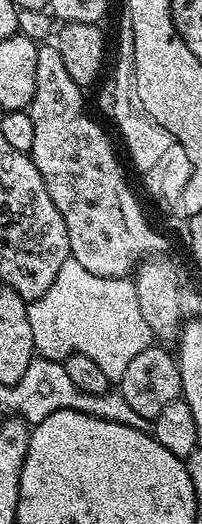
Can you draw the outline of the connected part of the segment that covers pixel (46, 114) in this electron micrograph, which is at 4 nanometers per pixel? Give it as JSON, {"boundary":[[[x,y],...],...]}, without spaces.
{"boundary":[[[51,43],[40,44],[35,94],[29,106],[33,121],[33,145],[29,156],[37,171],[41,171],[41,179],[45,179],[49,199],[57,203],[57,211],[61,211],[61,219],[65,219],[65,231],[69,231],[70,260],[81,263],[81,267],[85,267],[85,271],[93,271],[93,275],[127,277],[134,274],[144,259],[162,254],[167,241],[147,222],[130,183],[123,178],[123,169],[115,158],[110,139],[93,118],[87,117],[83,93],[81,86],[73,83],[59,48]]]}

